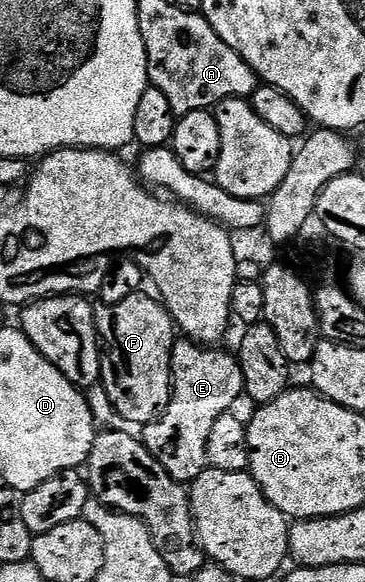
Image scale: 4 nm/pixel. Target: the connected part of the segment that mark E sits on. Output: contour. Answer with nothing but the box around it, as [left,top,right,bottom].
[141,339,243,483]

